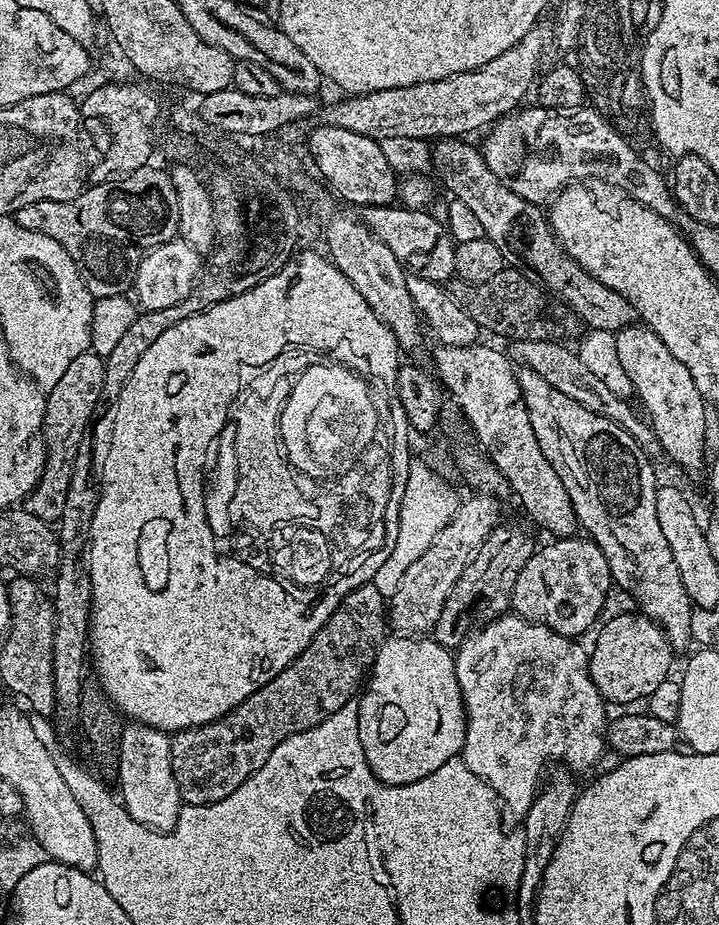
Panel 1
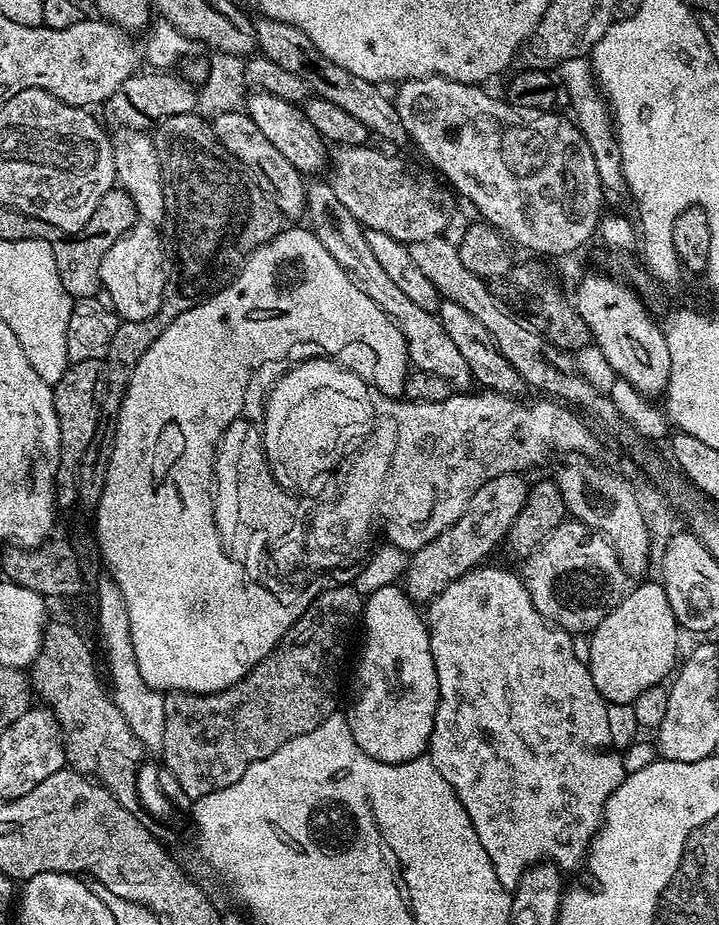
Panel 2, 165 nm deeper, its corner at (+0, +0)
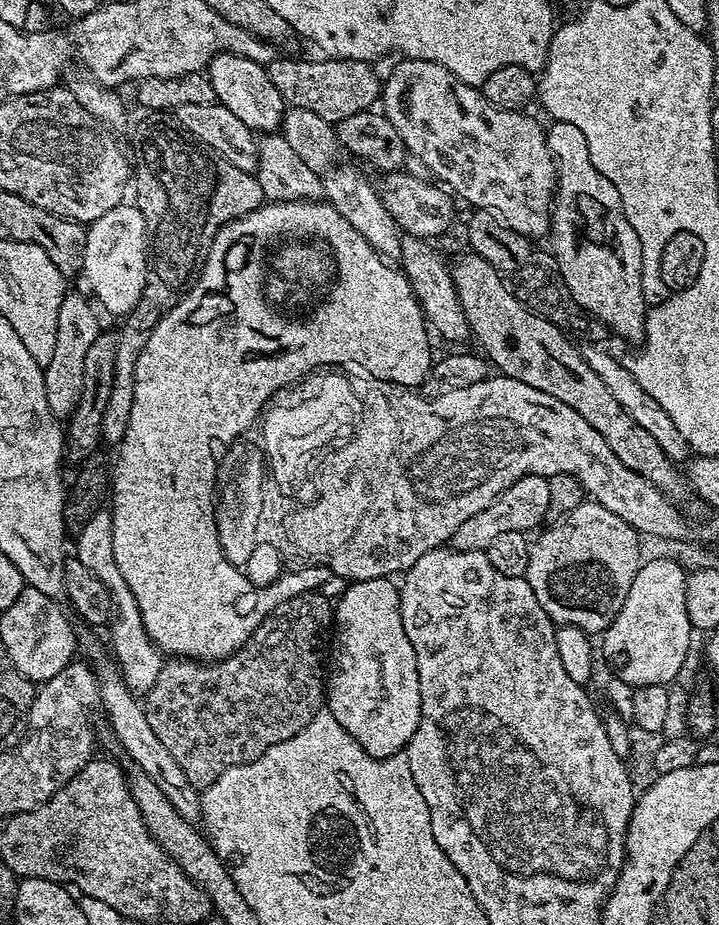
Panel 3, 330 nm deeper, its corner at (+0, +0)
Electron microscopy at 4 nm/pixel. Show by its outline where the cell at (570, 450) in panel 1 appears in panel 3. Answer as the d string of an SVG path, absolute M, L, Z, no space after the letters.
M407 234L400 238L400 256L402 270L408 277L410 286L416 294L416 301L424 311L425 321L430 325L431 331L436 332L444 340L469 339L470 329L468 319L462 310L462 302L458 298L458 290L453 280L453 269L447 264L438 253L432 252L433 246L427 239L414 237Z

